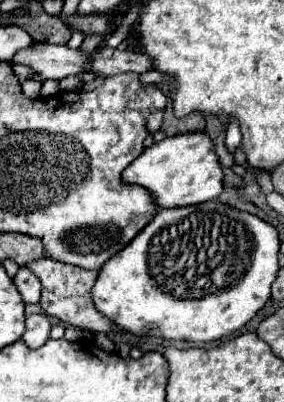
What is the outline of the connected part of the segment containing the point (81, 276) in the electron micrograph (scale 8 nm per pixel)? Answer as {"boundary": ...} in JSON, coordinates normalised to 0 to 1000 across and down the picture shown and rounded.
{"boundary":[[[165,639],[137,644],[137,649],[109,649],[95,654],[95,669],[137,689],[151,719],[144,719],[144,769],[173,784],[173,789],[201,789],[208,799],[299,818],[299,823],[342,823],[342,828],[426,828],[426,818],[391,803],[377,789],[363,789],[320,744],[320,714],[342,699],[349,674],[327,669],[292,669],[292,664],[264,664],[264,659],[236,659],[236,654],[208,654],[208,649],[180,649]]]}

